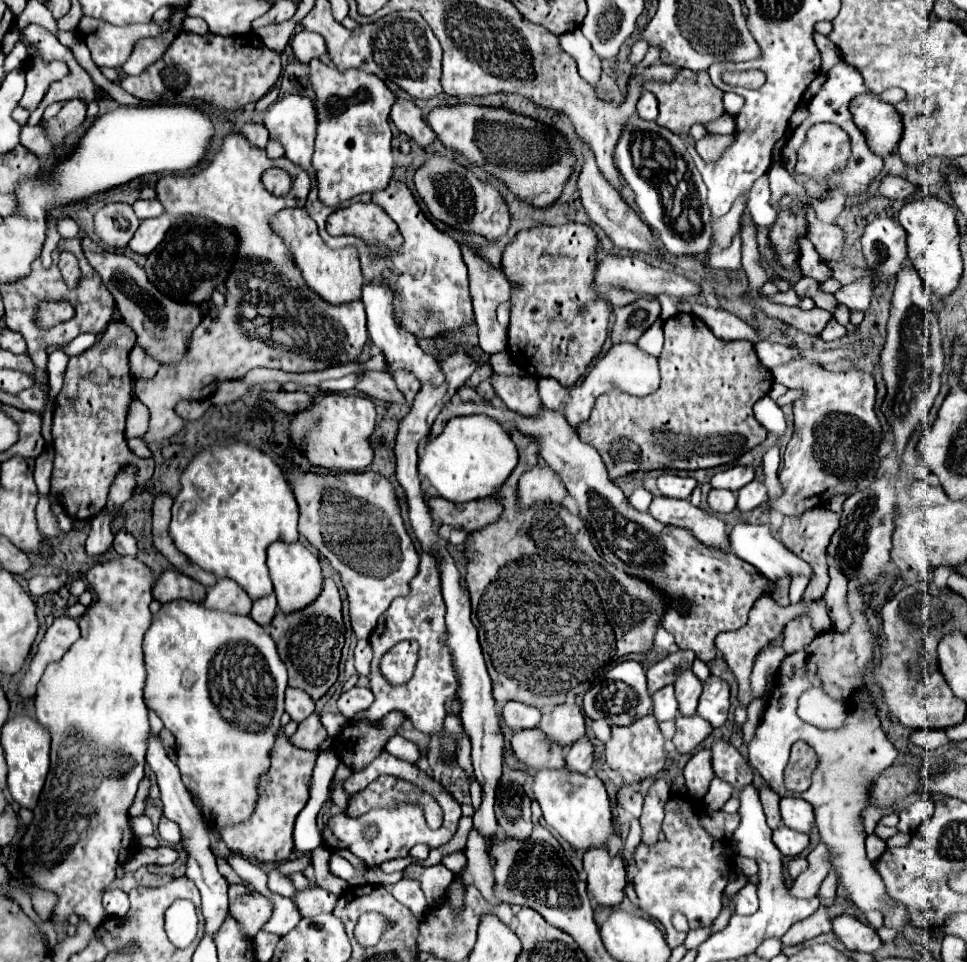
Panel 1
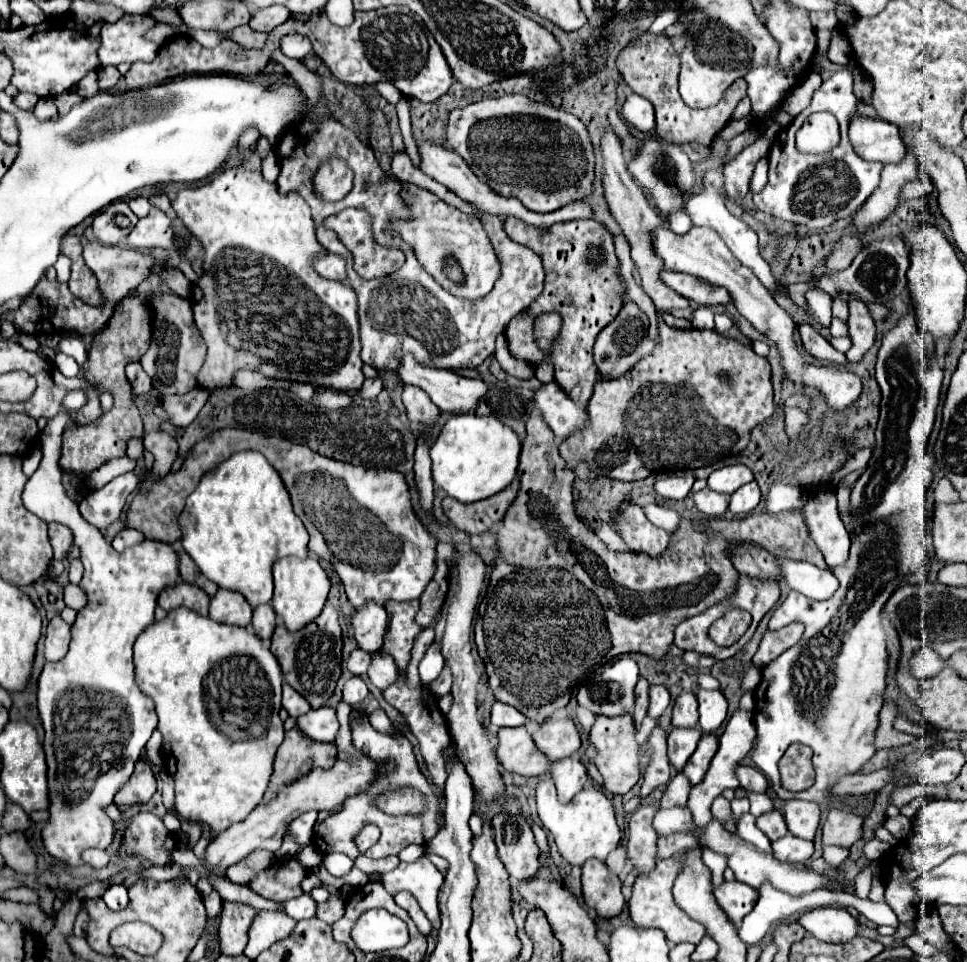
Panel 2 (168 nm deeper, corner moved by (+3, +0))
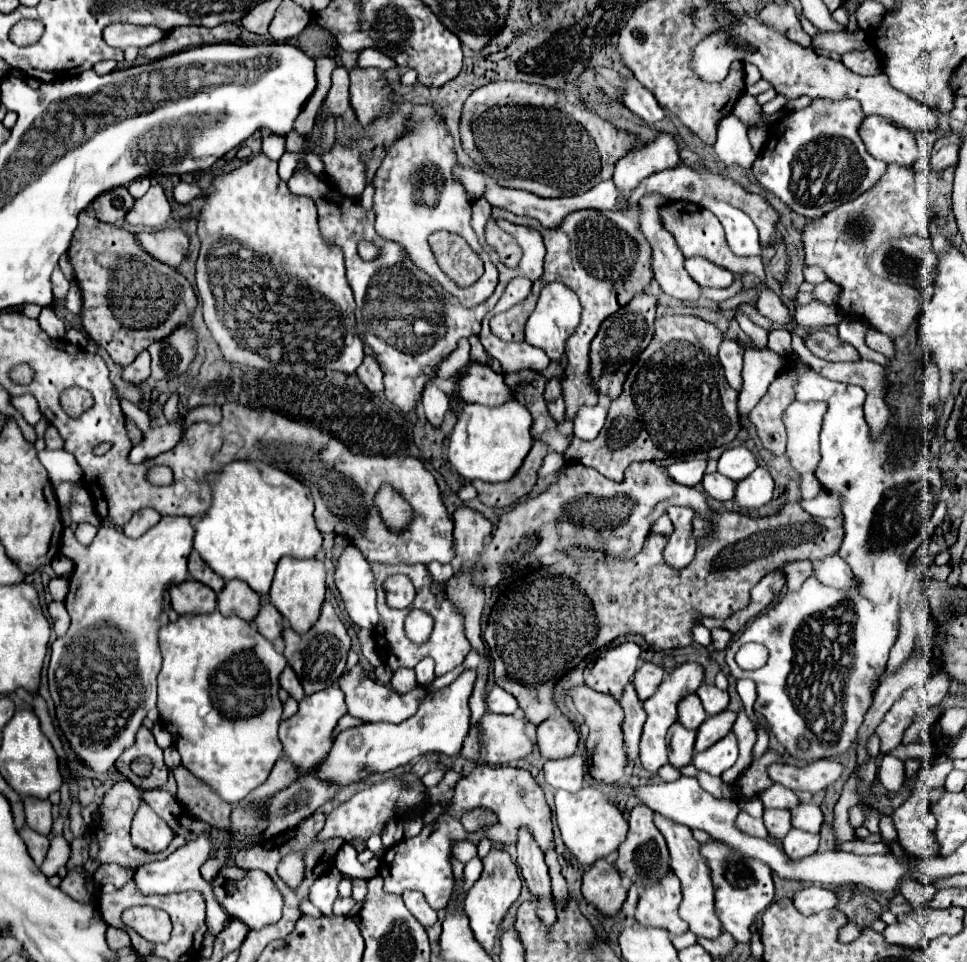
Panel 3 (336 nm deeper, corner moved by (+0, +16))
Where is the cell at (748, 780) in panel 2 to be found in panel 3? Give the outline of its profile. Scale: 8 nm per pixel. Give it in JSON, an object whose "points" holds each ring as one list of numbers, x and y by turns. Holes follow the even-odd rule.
{"points":[[816,760,808,766,786,766,786,764,770,764,768,776,774,782,784,784,790,790,806,790,816,794,830,784,834,784,844,772,844,766,834,760]]}

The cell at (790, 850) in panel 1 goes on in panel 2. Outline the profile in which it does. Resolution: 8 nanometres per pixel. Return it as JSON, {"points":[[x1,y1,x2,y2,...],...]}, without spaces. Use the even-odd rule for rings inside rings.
{"points":[[787,834,781,840,773,842,773,856,787,864,807,862,813,856,813,842,801,840,793,834]]}

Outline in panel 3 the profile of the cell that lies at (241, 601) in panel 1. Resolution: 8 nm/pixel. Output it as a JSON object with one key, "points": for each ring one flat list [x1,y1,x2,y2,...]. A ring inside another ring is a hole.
{"points":[[230,580,218,594,218,610,224,616,234,614,246,622,252,622,260,610,260,596,246,582]]}

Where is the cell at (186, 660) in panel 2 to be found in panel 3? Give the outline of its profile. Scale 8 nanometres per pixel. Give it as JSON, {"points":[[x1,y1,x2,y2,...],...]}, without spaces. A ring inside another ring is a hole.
{"points":[[220,612,178,616,176,622,168,622,160,628,158,644,164,658,158,674,160,720,174,738,174,748,182,756,182,766,210,786,224,802,234,806,268,778,274,762,282,756,278,738,282,720,278,680,286,660,264,636,260,636,258,630,252,628,250,622,244,622,238,616,226,618],[226,662,228,674,218,674]]}

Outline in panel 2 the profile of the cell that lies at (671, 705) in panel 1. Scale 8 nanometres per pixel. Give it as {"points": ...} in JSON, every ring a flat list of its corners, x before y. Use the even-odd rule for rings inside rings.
{"points":[[651,686,649,688,649,710,647,710,647,716,657,720,667,706,669,706,667,688,665,686]]}

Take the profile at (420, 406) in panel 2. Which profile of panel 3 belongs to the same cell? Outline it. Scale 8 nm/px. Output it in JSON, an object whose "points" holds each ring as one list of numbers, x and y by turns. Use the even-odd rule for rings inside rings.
{"points":[[428,382,420,396,420,408,432,426,440,426,448,410,448,396,434,382]]}

